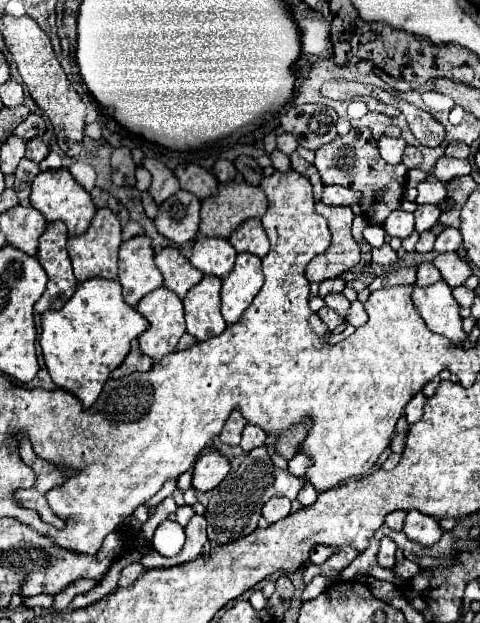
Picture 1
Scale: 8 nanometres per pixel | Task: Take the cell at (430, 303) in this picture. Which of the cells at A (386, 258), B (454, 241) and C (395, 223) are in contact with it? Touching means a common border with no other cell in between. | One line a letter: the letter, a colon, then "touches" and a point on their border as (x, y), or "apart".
A: apart
B: apart
C: apart

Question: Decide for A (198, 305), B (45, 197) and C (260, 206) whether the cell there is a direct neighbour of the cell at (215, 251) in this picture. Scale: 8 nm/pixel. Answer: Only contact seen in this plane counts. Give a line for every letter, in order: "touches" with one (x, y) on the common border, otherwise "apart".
A: touches (213, 275)
B: apart
C: touches (213, 236)

